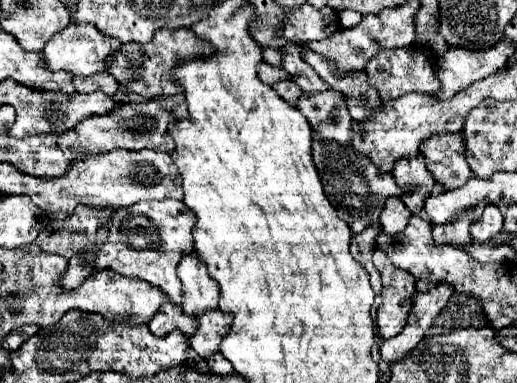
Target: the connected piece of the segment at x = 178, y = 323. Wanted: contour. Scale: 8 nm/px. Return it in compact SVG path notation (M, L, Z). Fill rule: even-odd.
M163 304L163 308L159 308L159 312L149 322L151 332L155 332L157 336L165 336L167 332L171 332L171 328L179 328L187 338L191 336L191 332L195 332L195 324L197 318L187 316L179 304Z

